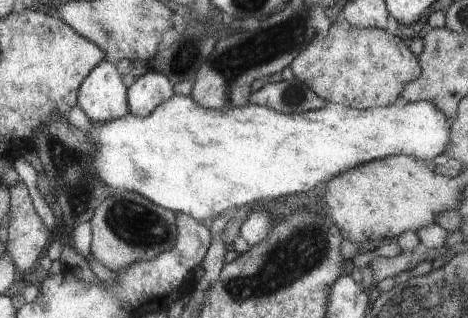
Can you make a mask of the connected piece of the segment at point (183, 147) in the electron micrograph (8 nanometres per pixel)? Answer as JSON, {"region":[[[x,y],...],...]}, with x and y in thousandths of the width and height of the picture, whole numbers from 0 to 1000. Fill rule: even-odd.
{"region":[[[372,299],[365,311],[350,318],[331,340],[323,362],[312,368],[291,368],[280,355],[271,365],[263,362],[256,374],[229,381],[222,387],[203,387],[194,381],[194,403],[179,415],[192,450],[201,459],[201,506],[197,509],[197,544],[205,563],[212,563],[224,585],[231,585],[244,604],[259,597],[276,597],[284,607],[297,607],[301,616],[318,629],[327,629],[327,642],[344,642],[350,657],[363,664],[395,670],[427,695],[438,708],[464,682],[479,660],[500,660],[513,645],[534,635],[549,635],[558,626],[594,626],[609,623],[615,610],[637,619],[643,604],[671,591],[673,582],[712,563],[720,550],[729,550],[737,538],[746,538],[754,525],[763,525],[776,513],[788,513],[801,500],[821,500],[831,487],[870,487],[885,500],[904,506],[925,497],[938,506],[944,481],[951,478],[959,453],[964,384],[949,362],[949,352],[921,318],[906,314],[895,321],[859,321],[827,330],[821,336],[793,336],[786,343],[756,343],[735,336],[720,324],[699,324],[692,336],[665,343],[645,355],[609,358],[588,352],[571,336],[553,336],[551,330],[524,327],[519,336],[502,336],[491,343],[440,343],[423,330],[419,318],[404,299]]]}

